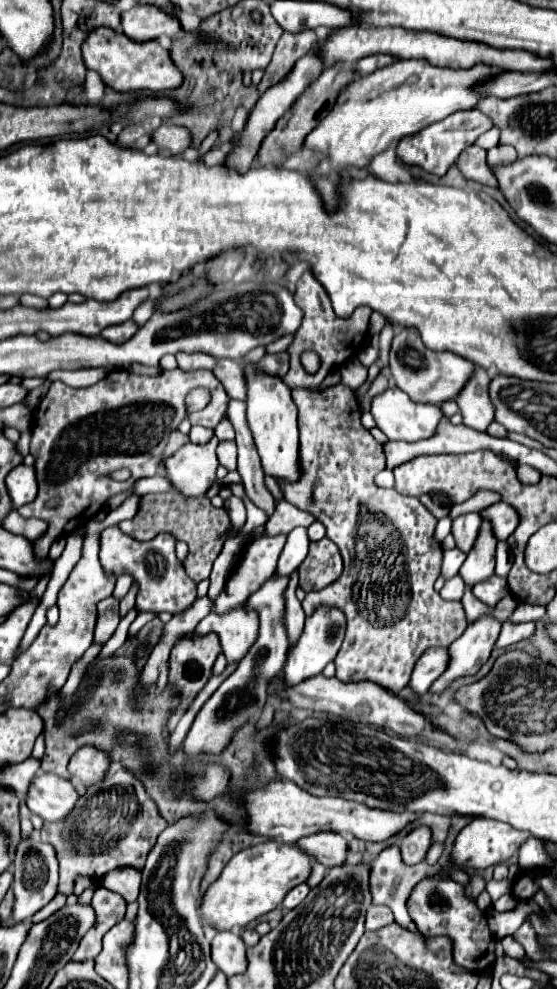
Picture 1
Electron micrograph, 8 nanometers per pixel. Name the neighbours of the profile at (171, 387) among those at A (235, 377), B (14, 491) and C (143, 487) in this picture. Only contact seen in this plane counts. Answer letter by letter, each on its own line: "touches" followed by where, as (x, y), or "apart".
A: touches (220, 383)
B: touches (37, 488)
C: touches (142, 477)

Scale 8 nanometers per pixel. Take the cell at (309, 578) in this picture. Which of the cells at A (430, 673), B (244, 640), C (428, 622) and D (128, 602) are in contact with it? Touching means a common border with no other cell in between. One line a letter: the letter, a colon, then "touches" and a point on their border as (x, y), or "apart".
A: apart
B: apart
C: touches (341, 571)
D: apart

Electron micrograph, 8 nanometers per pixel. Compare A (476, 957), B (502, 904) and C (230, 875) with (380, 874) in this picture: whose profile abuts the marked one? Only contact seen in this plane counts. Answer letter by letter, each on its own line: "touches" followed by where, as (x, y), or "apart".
A: touches (406, 906)
B: apart
C: apart

